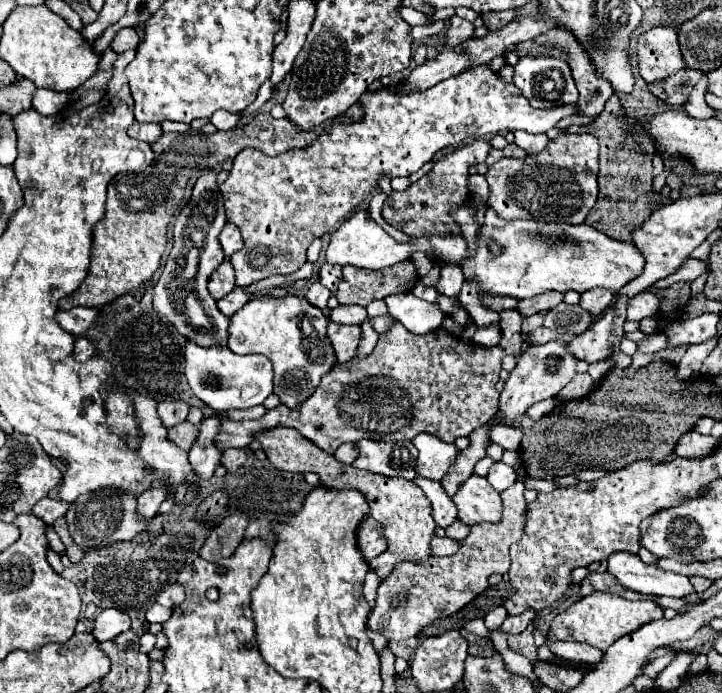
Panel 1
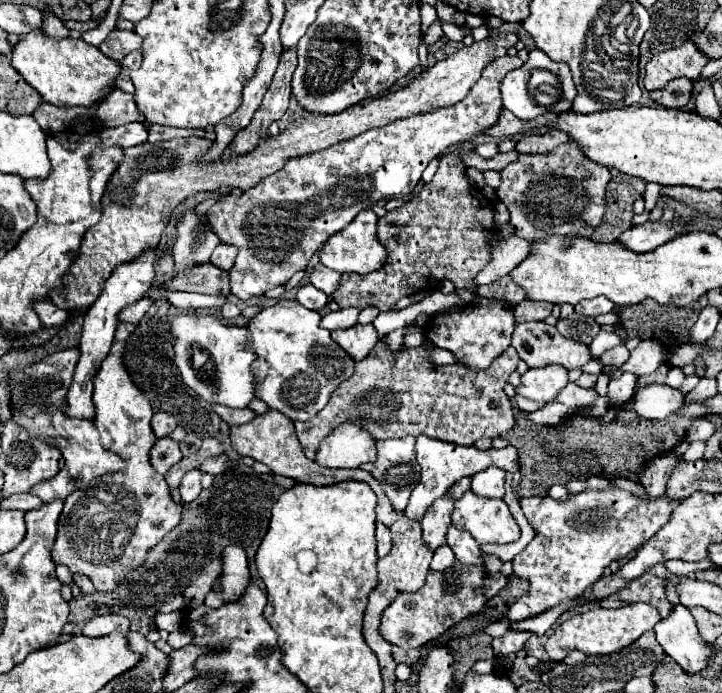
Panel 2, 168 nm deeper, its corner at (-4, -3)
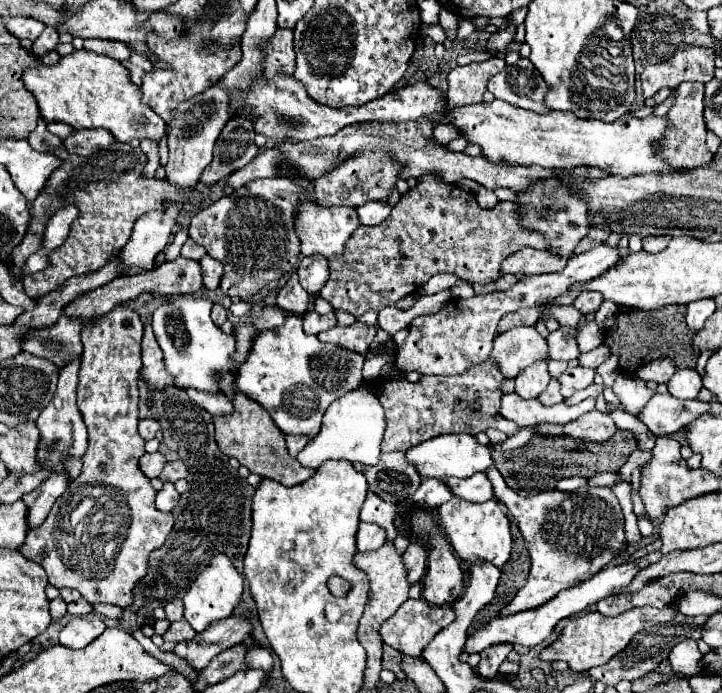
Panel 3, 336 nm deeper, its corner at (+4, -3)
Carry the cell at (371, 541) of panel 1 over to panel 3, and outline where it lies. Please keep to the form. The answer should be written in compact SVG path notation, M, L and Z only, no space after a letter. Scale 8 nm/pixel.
M360 522L358 526L358 534L356 534L356 548L358 552L370 552L370 550L378 550L386 540L386 530L378 524L370 524L370 522Z

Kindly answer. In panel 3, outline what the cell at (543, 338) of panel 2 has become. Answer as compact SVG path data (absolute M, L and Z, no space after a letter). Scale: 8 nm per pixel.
M520 326L498 334L490 352L490 360L496 364L504 378L516 378L528 364L546 358L548 344L534 326Z

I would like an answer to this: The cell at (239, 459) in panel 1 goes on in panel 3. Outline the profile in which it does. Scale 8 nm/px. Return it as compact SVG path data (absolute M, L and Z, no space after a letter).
M176 460L176 462L166 462L166 466L162 468L162 472L160 472L158 478L162 482L176 482L176 480L184 478L186 474L188 474L188 468L184 466L184 462Z

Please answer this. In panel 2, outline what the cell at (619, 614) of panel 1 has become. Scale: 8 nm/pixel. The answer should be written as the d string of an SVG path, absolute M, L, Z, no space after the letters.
M634 602L634 604L624 604L614 610L604 610L604 608L592 608L584 614L576 614L570 620L562 622L554 634L546 640L544 648L550 656L550 660L560 662L570 650L582 650L586 654L612 654L616 650L622 650L624 646L632 644L638 640L644 632L652 630L660 622L660 614L654 606L644 604L644 602Z

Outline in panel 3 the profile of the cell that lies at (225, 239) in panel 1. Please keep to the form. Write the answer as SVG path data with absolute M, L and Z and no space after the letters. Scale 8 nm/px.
M204 256L200 260L200 270L202 270L202 282L206 290L216 290L220 286L222 278L222 264L210 256Z

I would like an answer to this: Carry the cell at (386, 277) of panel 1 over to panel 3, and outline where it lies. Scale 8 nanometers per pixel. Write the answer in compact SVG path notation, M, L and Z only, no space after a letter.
M428 174L428 176L422 176L422 178L418 180L418 186L412 188L412 190L408 190L408 194L394 206L394 210L392 210L392 214L388 216L388 220L384 220L384 222L378 224L378 226L368 226L368 228L360 226L360 228L348 238L348 242L346 242L346 246L344 246L344 252L342 252L340 256L334 256L334 258L330 260L330 278L328 278L328 282L324 284L324 288L320 290L320 296L322 296L324 300L328 300L334 310L344 310L344 312L348 312L348 314L352 314L352 316L362 316L362 314L368 312L368 310L380 312L384 306L392 306L392 304L396 304L400 298L404 298L404 296L408 296L408 294L414 294L418 288L422 288L422 284L424 284L428 278L432 278L432 276L438 274L438 272L454 274L454 276L458 276L458 278L462 278L462 280L466 280L466 282L470 282L470 284L488 284L488 282L494 282L494 280L500 278L500 264L502 264L510 254L514 254L514 252L518 252L518 250L522 250L522 248L548 250L548 248L550 248L550 242L548 242L540 232L528 230L528 228L524 228L524 226L520 224L520 210L516 208L514 202L498 202L494 208L484 210L484 208L478 206L474 194L460 190L456 184L444 184L444 182L440 182L436 176Z

